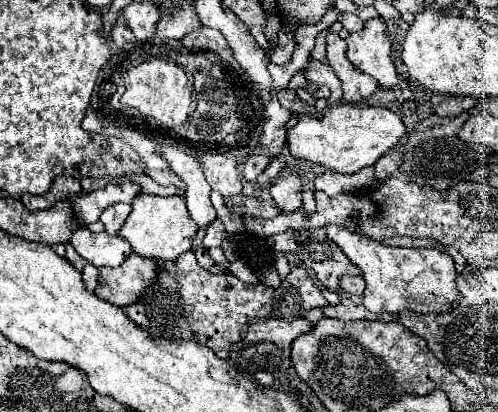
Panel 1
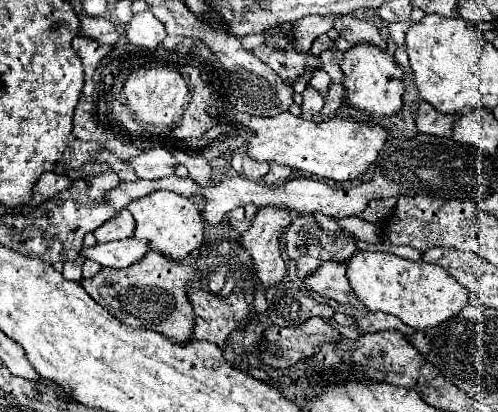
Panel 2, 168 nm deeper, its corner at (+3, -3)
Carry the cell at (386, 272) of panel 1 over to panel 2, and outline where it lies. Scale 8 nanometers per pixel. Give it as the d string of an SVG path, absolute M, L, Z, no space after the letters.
M357 250L347 262L347 278L367 310L393 314L415 330L439 326L459 314L469 302L469 292L443 268L425 262L409 262L387 252Z

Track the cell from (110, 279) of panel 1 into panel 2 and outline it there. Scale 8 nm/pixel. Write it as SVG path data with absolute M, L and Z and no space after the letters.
M147 252L143 260L129 268L101 268L93 278L83 278L81 286L97 304L107 308L107 312L111 312L123 324L153 330L177 344L187 344L195 326L195 314L193 306L189 304L187 290L201 278L203 276L197 266L175 262L159 252Z

